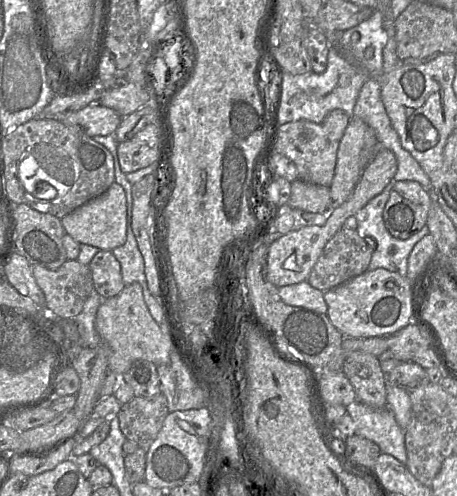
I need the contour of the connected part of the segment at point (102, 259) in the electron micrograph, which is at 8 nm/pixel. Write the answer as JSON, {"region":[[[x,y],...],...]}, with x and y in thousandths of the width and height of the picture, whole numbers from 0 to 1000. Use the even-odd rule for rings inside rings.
{"region":[[[217,504],[193,532],[208,587],[225,603],[263,593],[274,581],[263,528],[243,504]]]}

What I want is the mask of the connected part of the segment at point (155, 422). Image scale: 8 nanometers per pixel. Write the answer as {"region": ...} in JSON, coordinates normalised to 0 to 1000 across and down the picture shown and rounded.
{"region":[[[350,792],[335,800],[293,800],[269,817],[256,837],[260,861],[278,887],[295,891],[306,905],[324,909],[372,833],[363,800]]]}

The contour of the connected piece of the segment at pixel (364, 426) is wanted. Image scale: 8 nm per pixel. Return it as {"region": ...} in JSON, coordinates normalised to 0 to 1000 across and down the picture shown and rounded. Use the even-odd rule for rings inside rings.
{"region":[[[781,806],[757,821],[779,859],[779,875],[818,891],[834,913],[888,935],[891,913],[882,867],[849,823],[816,825]]]}

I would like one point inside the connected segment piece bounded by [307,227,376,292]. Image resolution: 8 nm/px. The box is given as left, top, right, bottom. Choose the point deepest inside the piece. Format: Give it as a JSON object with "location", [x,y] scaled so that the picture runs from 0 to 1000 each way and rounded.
{"location":[757,514]}

